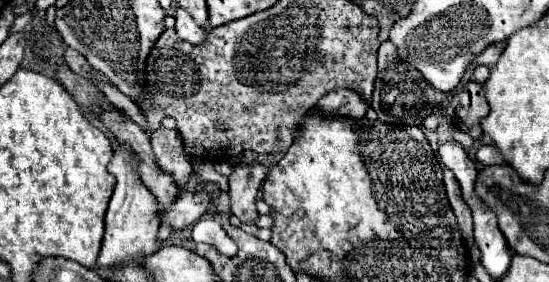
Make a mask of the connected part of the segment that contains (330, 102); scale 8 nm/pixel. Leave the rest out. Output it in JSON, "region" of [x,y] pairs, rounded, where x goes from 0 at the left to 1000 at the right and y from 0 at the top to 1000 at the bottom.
{"region":[[[614,316],[596,330],[574,387],[599,401],[599,408],[636,408],[636,415],[661,415],[672,387],[672,365],[643,316]]]}

